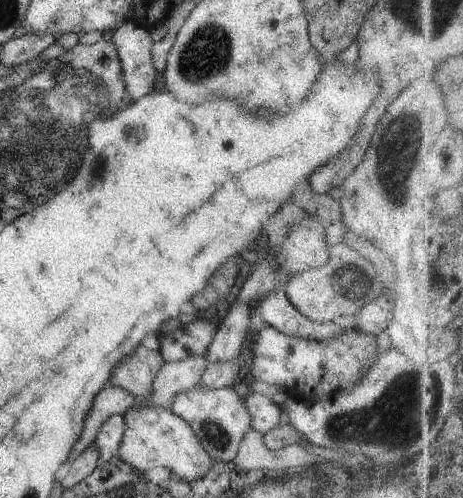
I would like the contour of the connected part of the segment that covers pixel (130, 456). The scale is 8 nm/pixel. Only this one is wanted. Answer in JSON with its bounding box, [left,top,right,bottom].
[117,403,213,482]

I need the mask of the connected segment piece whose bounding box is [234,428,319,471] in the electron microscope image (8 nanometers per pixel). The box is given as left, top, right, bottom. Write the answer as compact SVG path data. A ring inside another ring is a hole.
M250 429L239 444L238 456L235 456L238 468L256 468L256 470L285 471L292 467L317 466L318 457L302 445L290 445L277 451L270 450L264 442L263 434Z

